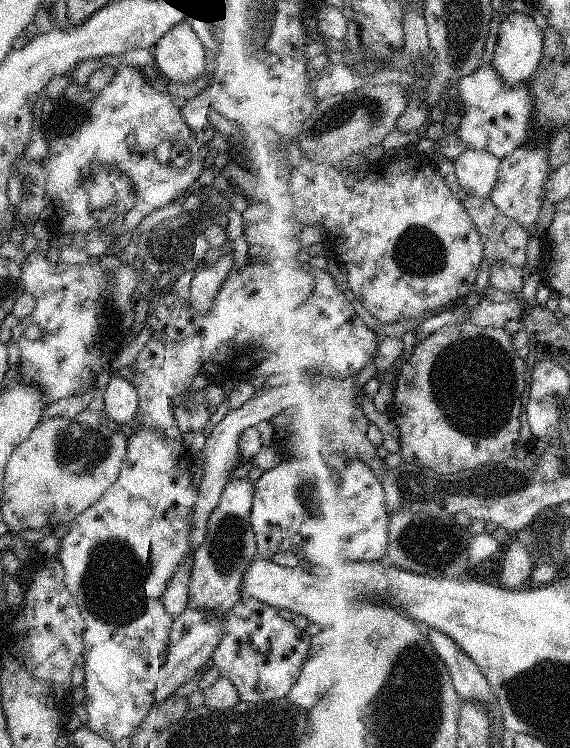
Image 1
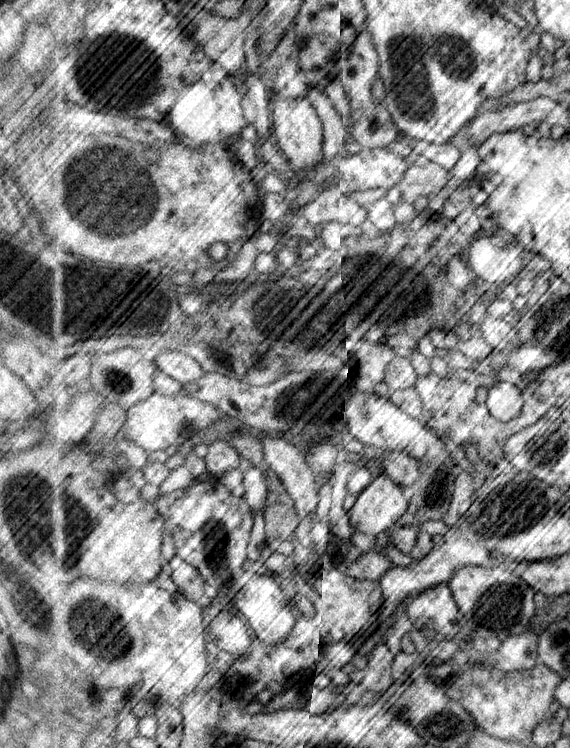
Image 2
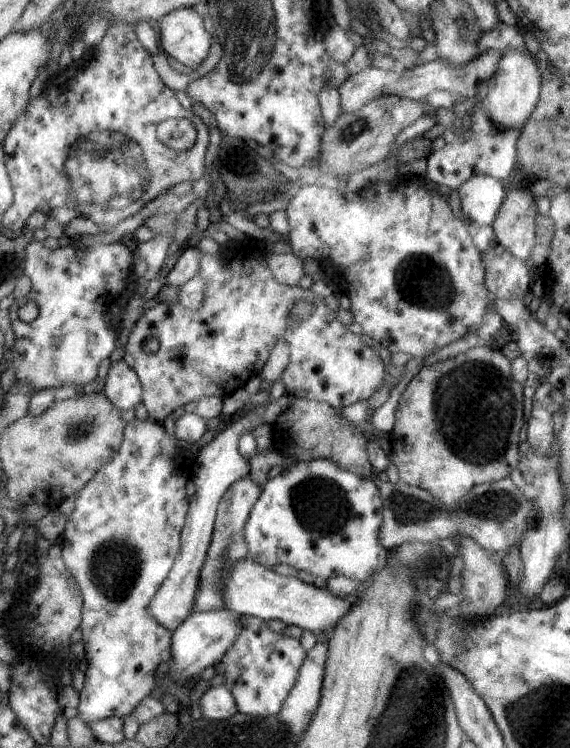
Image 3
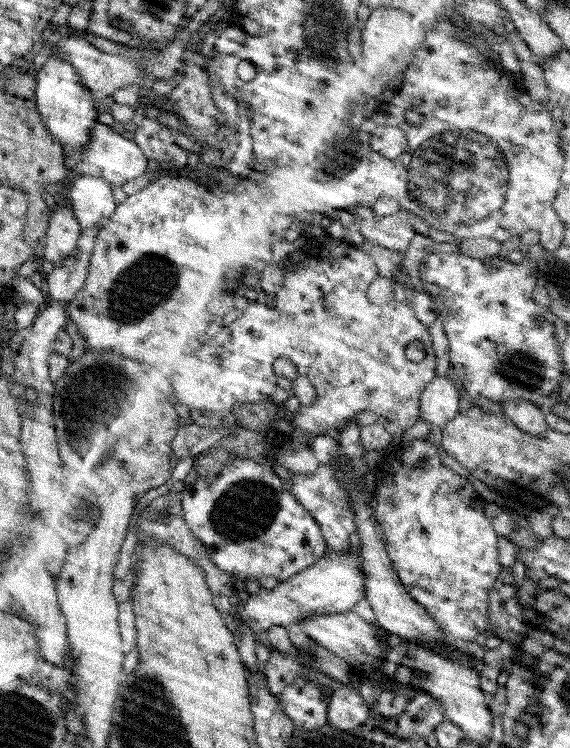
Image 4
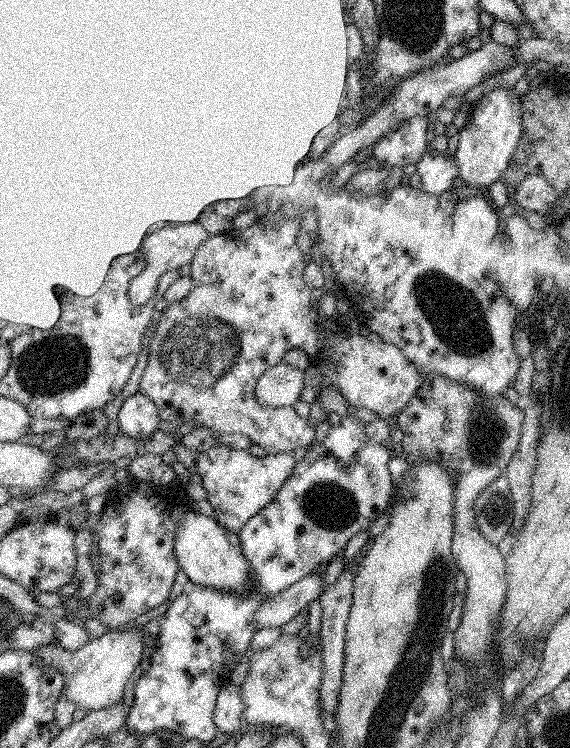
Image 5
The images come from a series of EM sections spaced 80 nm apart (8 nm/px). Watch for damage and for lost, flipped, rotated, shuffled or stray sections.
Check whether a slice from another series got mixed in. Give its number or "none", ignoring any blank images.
2

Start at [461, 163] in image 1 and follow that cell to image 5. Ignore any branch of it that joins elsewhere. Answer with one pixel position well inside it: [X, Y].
[477, 222]

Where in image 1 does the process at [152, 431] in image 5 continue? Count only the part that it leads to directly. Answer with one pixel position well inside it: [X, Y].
[121, 401]

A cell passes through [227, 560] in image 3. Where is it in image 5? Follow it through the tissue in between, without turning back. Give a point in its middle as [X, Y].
[239, 485]

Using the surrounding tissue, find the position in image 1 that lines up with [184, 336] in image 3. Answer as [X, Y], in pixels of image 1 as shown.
[186, 327]

